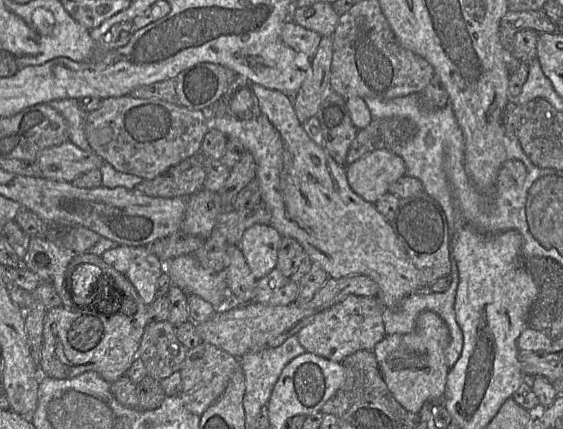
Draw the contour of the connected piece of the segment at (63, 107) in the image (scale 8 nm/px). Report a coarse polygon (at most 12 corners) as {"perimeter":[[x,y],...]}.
{"perimeter":[[77,99],[48,103],[67,123],[68,139],[93,151],[85,137],[85,117]]}

